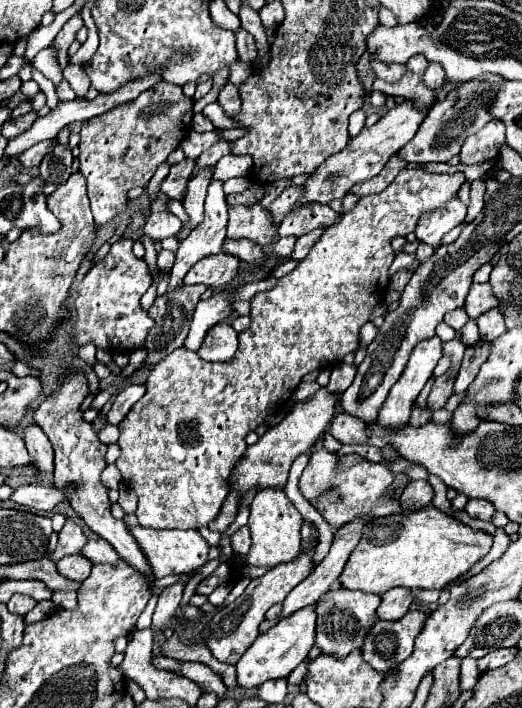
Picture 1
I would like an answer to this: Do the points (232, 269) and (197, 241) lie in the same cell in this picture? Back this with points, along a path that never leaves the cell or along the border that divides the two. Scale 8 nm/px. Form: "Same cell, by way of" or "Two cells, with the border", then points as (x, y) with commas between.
Two cells, with the border (183, 284), (188, 271), (198, 261), (223, 252)

